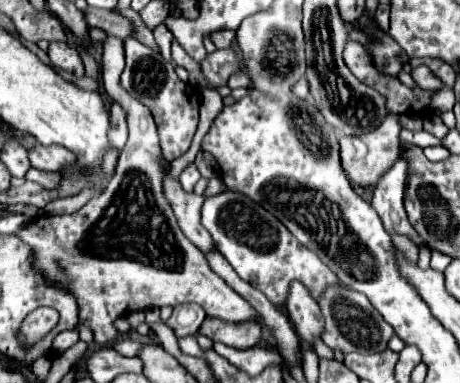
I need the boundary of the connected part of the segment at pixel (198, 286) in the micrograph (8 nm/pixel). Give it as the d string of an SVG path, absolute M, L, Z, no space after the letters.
M108 36L102 54L102 82L106 94L128 110L130 138L120 152L116 174L106 190L74 214L36 216L16 236L34 248L34 264L44 270L50 280L68 288L72 294L76 292L80 322L94 330L94 342L98 346L114 344L114 320L124 312L196 302L210 318L232 324L258 322L262 326L262 340L276 348L272 330L262 322L250 302L240 298L210 270L204 254L182 234L170 204L162 198L164 166L160 162L162 152L156 124L150 110L138 100L128 98L120 88L122 70L124 42Z

